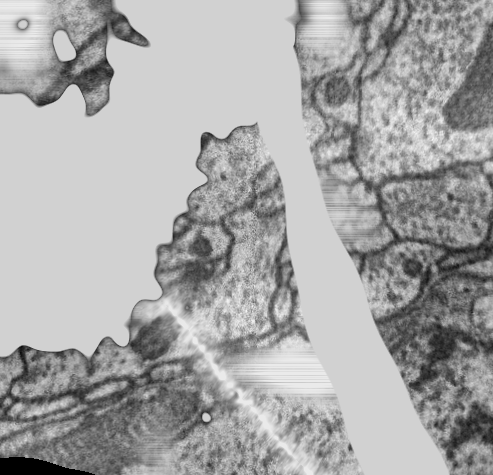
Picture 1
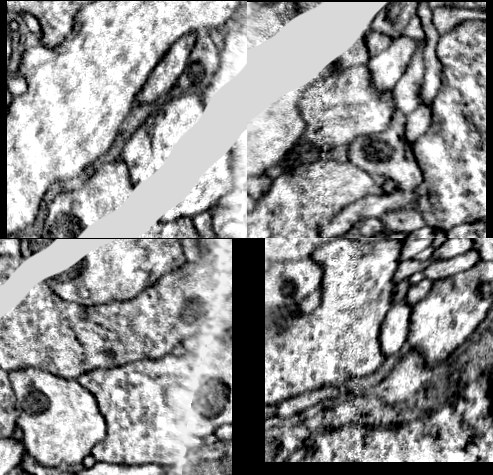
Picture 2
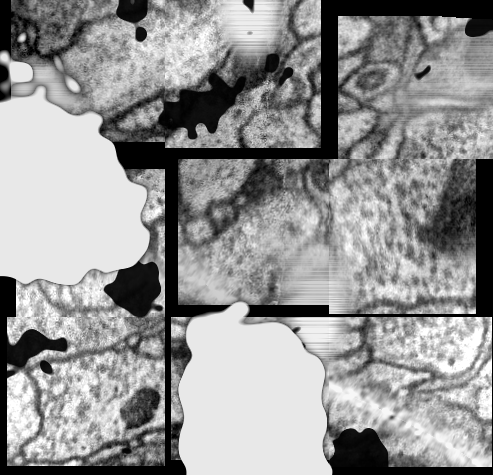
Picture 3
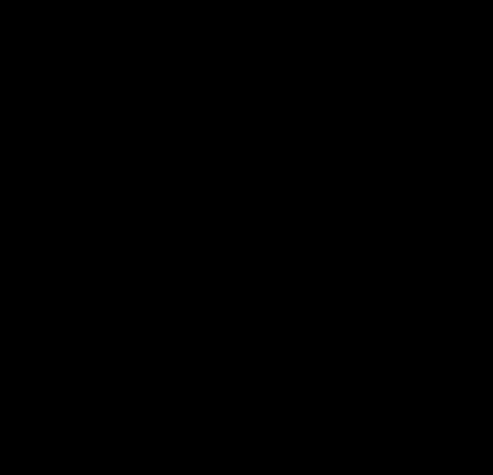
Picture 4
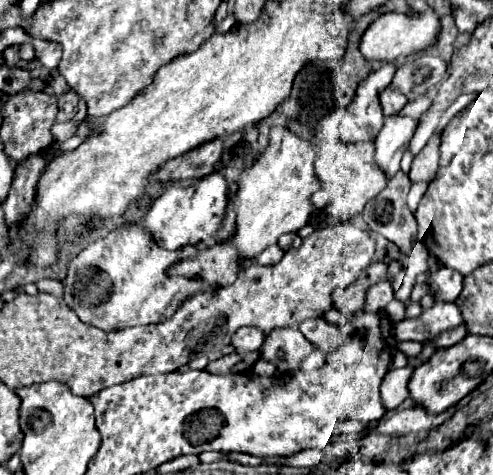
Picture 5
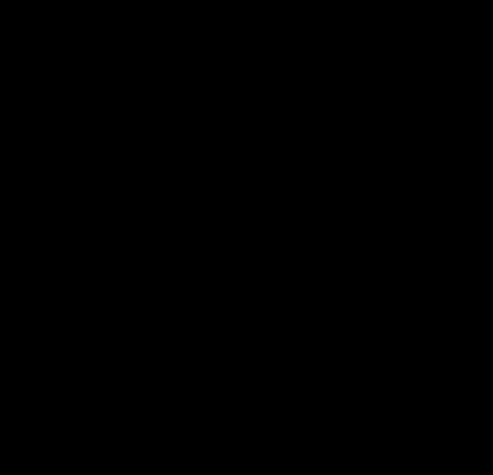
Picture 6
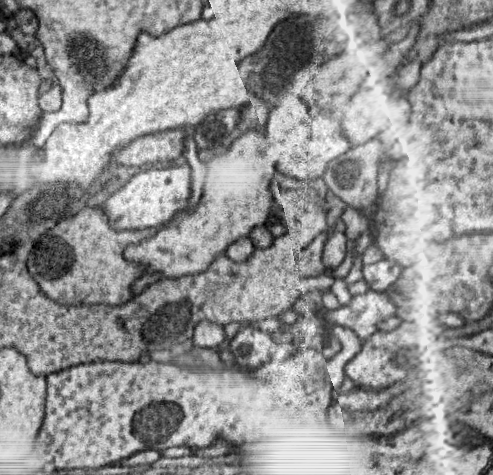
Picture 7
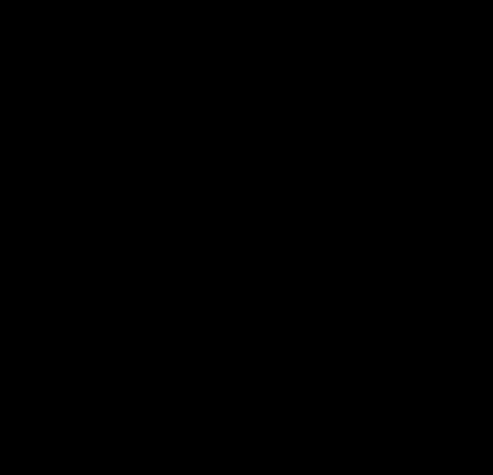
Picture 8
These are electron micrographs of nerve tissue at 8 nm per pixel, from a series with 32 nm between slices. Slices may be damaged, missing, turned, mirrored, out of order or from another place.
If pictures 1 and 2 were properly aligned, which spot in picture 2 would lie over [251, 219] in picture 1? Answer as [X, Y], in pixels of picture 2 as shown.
[349, 247]

